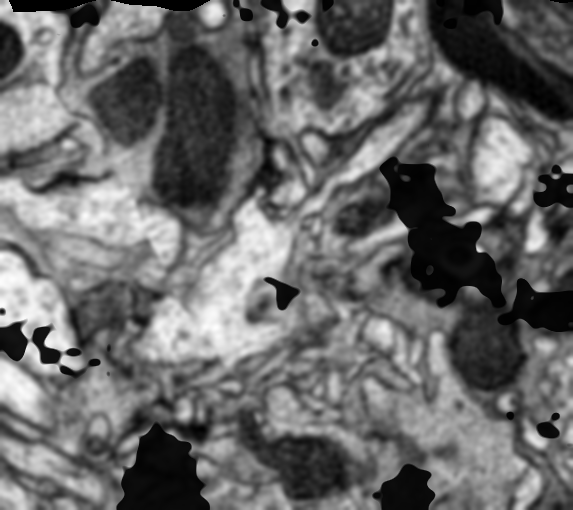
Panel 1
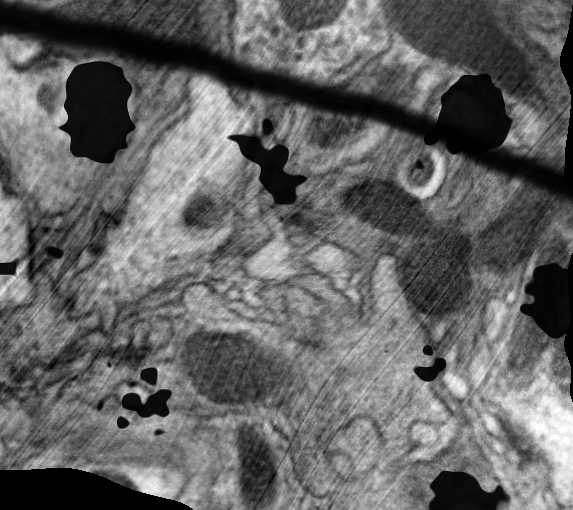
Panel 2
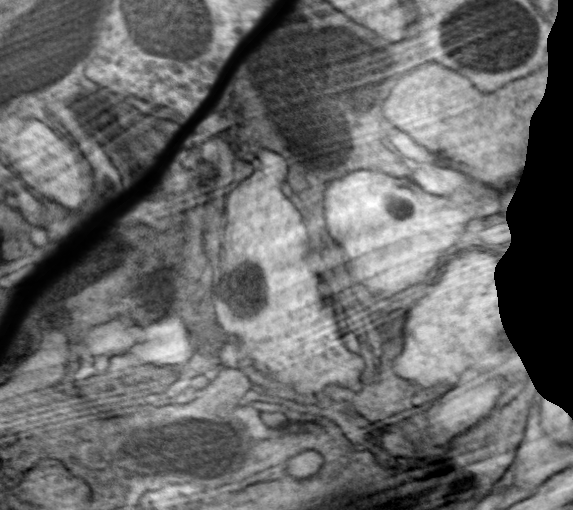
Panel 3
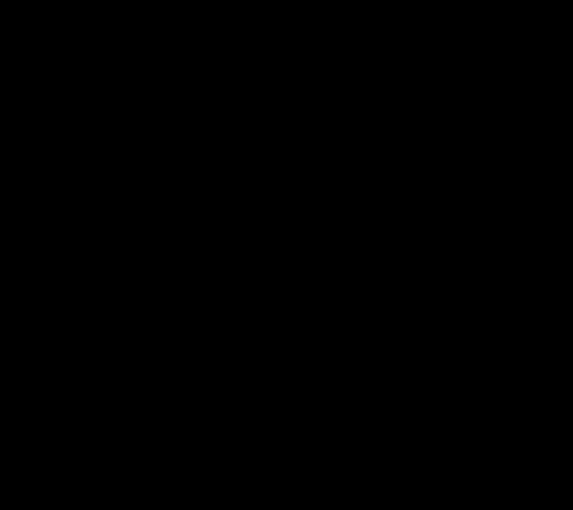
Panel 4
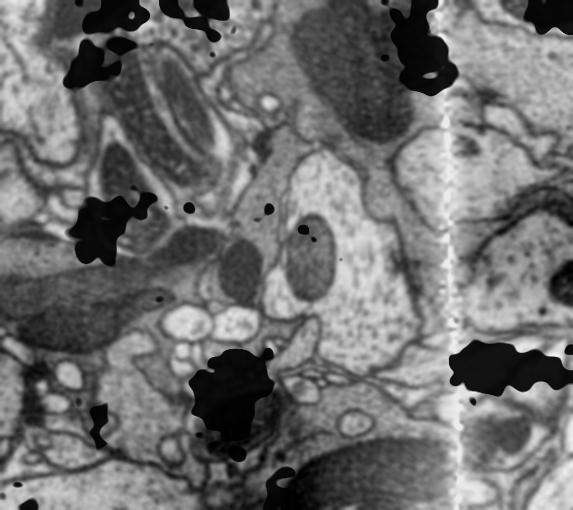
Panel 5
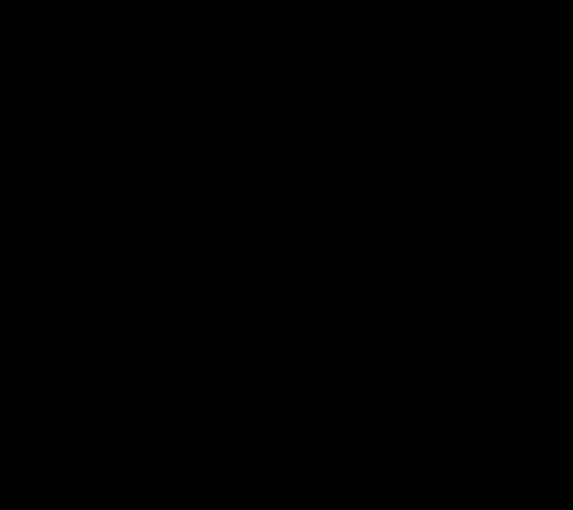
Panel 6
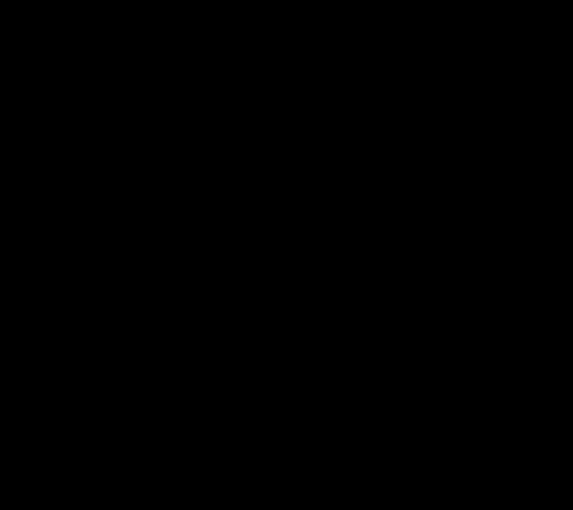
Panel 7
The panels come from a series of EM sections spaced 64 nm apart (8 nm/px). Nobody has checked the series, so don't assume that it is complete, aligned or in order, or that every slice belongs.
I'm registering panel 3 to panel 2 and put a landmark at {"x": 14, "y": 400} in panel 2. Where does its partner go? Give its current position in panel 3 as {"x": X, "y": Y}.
{"x": 419, "y": 470}

